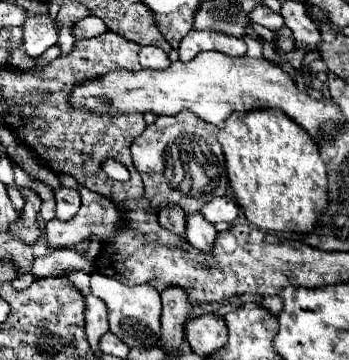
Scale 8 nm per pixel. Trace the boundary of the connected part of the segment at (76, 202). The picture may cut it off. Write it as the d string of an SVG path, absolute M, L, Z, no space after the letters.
M61 187L59 191L55 191L55 199L57 199L57 217L67 221L71 217L75 217L75 213L79 211L81 205L81 195L79 191Z

